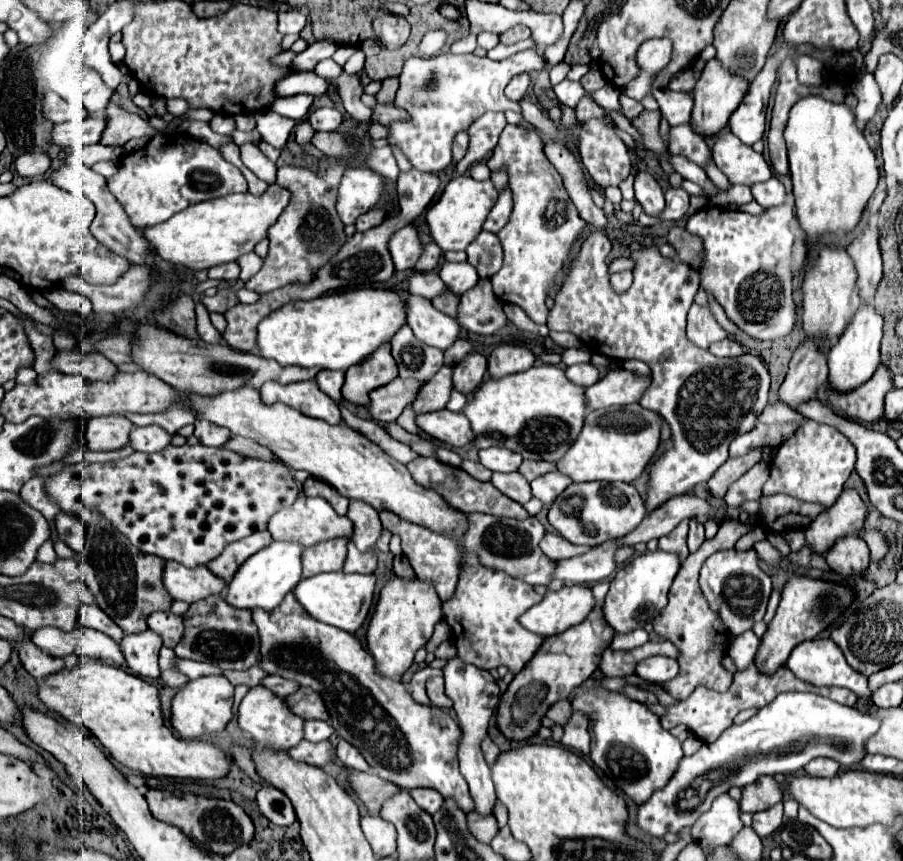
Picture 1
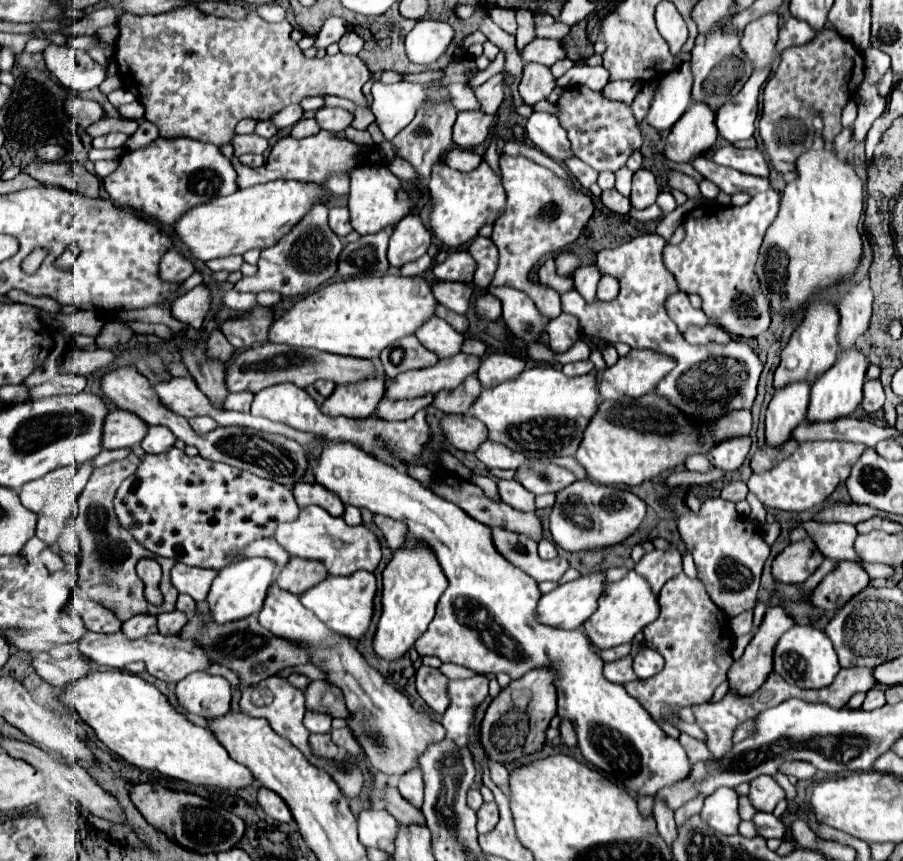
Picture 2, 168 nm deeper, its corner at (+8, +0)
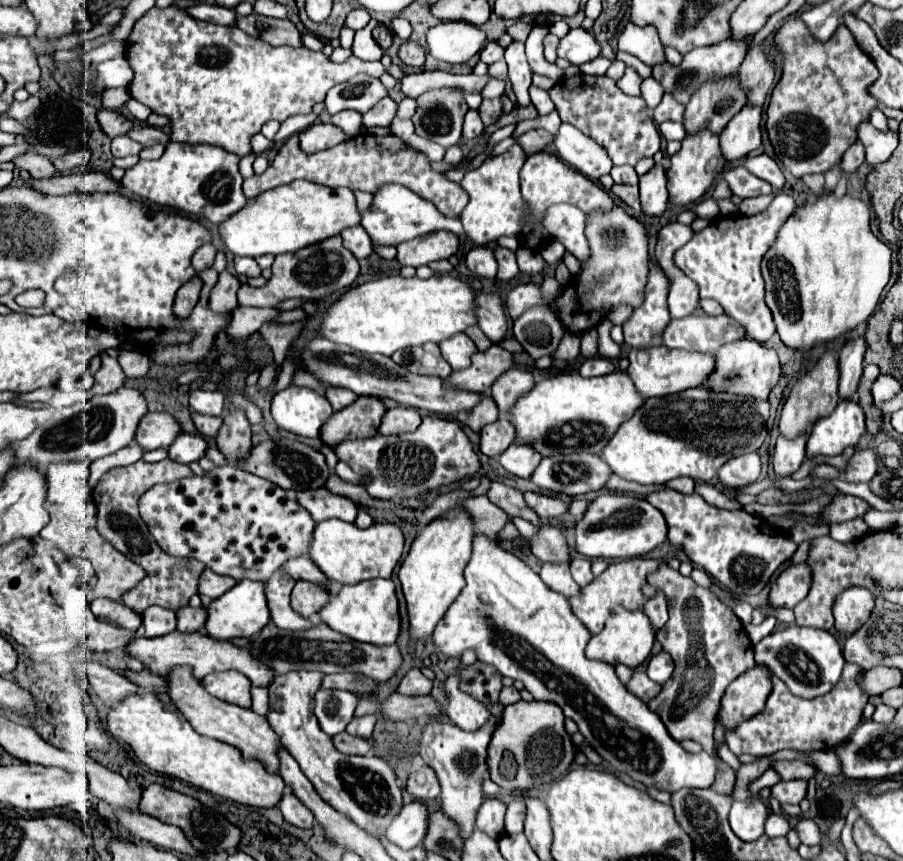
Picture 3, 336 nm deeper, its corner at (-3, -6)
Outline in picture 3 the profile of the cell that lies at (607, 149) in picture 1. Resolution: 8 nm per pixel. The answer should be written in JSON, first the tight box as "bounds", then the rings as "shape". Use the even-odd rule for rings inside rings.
{"bounds":[548,72,660,166],"shape":[[[578,72],[574,76],[564,76],[548,90],[562,122],[576,126],[586,136],[600,142],[614,164],[636,166],[638,160],[654,156],[660,150],[660,132],[648,114],[646,102],[624,94],[616,82],[608,76],[588,76]]]}

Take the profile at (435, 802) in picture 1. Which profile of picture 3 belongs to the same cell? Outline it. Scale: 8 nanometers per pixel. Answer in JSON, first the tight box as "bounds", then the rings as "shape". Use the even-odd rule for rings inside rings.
{"bounds":[406,766,440,804],"shape":[[[430,766],[414,770],[408,778],[406,792],[424,804],[432,804],[440,794],[440,782],[436,778],[436,772]]]}

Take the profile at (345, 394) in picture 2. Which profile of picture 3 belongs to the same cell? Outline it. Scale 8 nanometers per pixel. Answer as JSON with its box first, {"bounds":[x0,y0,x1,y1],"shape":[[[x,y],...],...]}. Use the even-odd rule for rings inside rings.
{"bounds":[320,396,386,446],"shape":[[[360,396],[352,406],[334,412],[332,418],[328,418],[320,430],[320,440],[328,446],[336,446],[344,440],[372,438],[378,434],[384,412],[386,408],[378,398]]]}

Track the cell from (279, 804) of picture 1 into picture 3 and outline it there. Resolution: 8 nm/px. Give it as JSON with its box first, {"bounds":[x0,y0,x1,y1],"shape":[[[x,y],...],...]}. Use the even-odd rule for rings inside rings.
{"bounds":[278,792,314,828],"shape":[[[286,792],[278,806],[280,806],[286,822],[290,822],[298,828],[312,828],[314,826],[314,814],[292,792]]]}

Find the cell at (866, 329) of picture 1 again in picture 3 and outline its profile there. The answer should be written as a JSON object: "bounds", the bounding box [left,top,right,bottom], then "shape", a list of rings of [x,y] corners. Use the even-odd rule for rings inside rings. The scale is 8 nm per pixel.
{"bounds":[806,398,864,456],"shape":[[[856,398],[840,400],[830,416],[814,424],[806,442],[806,456],[838,456],[848,446],[856,446],[864,432],[864,412]]]}

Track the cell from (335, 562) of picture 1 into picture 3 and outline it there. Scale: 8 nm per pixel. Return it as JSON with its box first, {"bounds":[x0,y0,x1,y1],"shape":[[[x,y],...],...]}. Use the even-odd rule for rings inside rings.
{"bounds":[290,580,330,618],"shape":[[[298,580],[296,586],[294,586],[294,590],[292,590],[290,606],[292,606],[292,610],[296,610],[300,616],[312,618],[314,614],[318,614],[318,612],[324,608],[324,604],[328,602],[328,598],[330,598],[330,594],[328,594],[324,588],[316,586],[316,584],[312,584],[312,582]]]}

